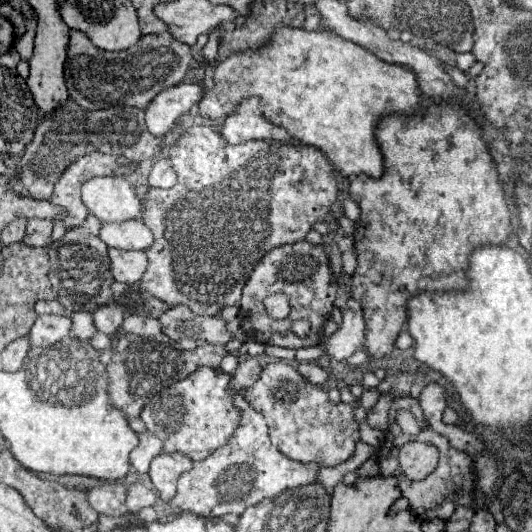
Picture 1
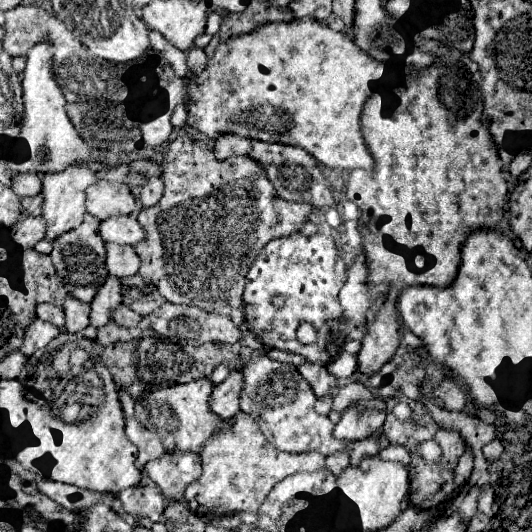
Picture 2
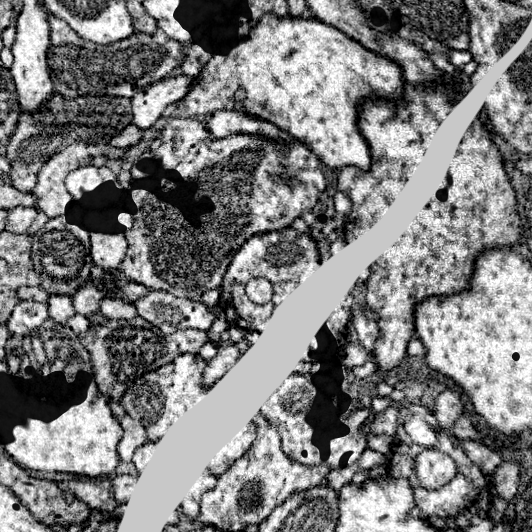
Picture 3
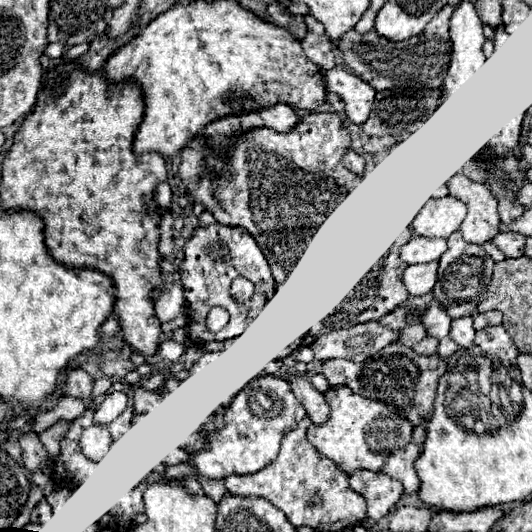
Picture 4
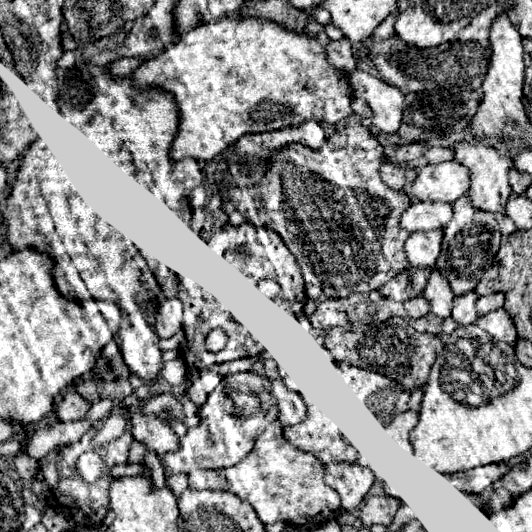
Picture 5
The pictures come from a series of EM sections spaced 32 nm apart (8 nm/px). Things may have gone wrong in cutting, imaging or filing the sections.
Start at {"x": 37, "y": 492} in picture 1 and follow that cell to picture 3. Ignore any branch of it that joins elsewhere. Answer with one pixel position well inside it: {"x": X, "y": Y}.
{"x": 44, "y": 498}

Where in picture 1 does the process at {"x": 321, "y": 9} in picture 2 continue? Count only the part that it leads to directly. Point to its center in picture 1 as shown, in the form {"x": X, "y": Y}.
{"x": 313, "y": 19}

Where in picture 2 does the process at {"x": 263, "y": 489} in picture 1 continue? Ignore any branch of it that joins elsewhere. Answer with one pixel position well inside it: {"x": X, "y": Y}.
{"x": 239, "y": 469}

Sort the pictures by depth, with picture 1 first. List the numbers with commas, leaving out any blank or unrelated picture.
1, 3, 4, 5, 2

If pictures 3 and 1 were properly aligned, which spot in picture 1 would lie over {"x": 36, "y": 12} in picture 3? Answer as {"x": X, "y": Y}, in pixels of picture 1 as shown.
{"x": 52, "y": 24}

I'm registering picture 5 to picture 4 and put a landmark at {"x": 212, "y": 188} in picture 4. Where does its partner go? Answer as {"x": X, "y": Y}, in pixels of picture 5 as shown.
{"x": 242, "y": 193}

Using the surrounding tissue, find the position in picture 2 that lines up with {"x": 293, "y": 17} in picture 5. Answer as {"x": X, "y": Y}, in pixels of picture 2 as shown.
{"x": 244, "y": 22}

